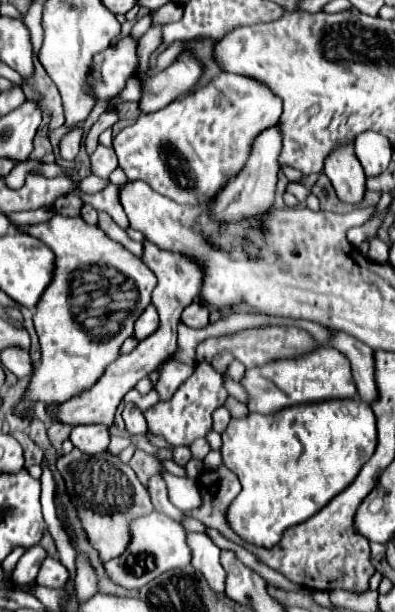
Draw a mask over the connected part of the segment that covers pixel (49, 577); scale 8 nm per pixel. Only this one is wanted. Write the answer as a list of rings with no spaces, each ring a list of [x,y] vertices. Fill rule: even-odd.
[[[46,557],[42,561],[40,573],[36,577],[38,585],[42,587],[50,587],[50,589],[64,589],[70,581],[70,571],[54,557]]]

